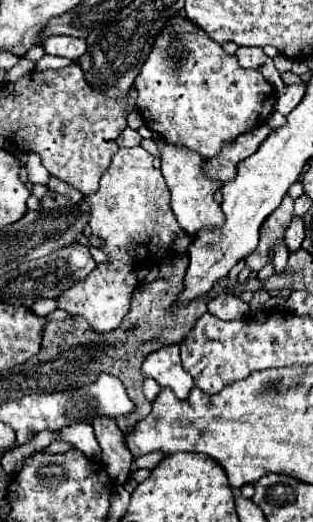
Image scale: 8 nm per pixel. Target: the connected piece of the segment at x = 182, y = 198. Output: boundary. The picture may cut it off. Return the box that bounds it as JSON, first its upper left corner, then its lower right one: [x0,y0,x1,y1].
[162,143,224,237]

